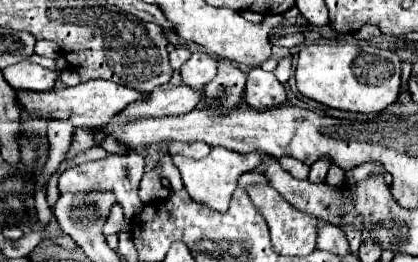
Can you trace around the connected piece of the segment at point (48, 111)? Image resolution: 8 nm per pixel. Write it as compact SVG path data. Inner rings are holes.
M105 79L79 83L75 87L65 87L59 91L45 91L45 93L19 91L17 93L17 99L23 105L25 113L37 113L41 117L51 117L51 119L69 119L69 121L73 121L75 127L89 127L89 129L107 125L127 105L141 101L145 97L149 97L149 93L141 93L137 89L129 89L125 85L117 85L117 83L105 81Z

